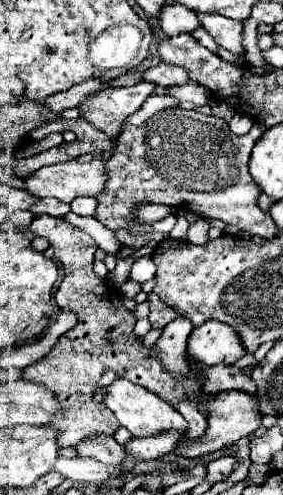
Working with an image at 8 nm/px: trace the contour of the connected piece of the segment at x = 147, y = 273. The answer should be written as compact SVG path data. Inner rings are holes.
M142 256L138 258L134 264L132 264L132 270L130 270L130 280L138 282L138 284L144 284L148 280L152 280L156 274L156 266L152 262L150 256Z

